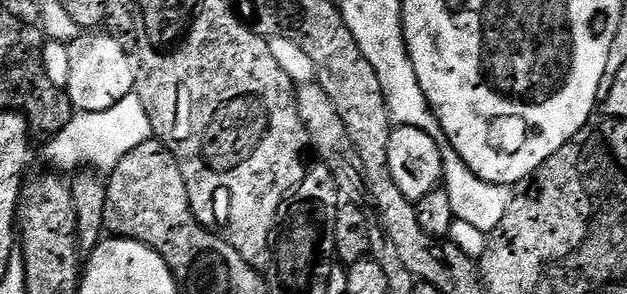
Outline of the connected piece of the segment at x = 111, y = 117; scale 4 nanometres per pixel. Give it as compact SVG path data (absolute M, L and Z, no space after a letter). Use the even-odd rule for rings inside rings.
M134 94L128 96L127 98L123 98L115 106L111 106L111 110L103 110L102 112L82 112L80 114L74 115L73 120L71 122L67 122L67 126L65 127L65 129L61 131L61 133L58 136L52 137L52 139L50 139L48 143L46 143L49 145L47 145L45 148L45 156L49 160L53 160L53 164L55 167L62 168L62 170L57 169L60 170L62 173L69 171L69 173L72 173L74 170L77 170L72 170L72 168L79 167L80 164L83 163L84 160L86 160L86 162L89 163L91 167L93 167L90 169L96 170L98 173L101 174L108 174L113 171L113 167L116 166L116 164L118 164L120 160L123 159L123 157L125 157L127 154L131 154L131 150L135 150L135 146L139 146L143 142L147 142L154 135L154 132L155 125L153 123L153 119L149 116L149 111L145 109L145 103L141 101L140 95Z

